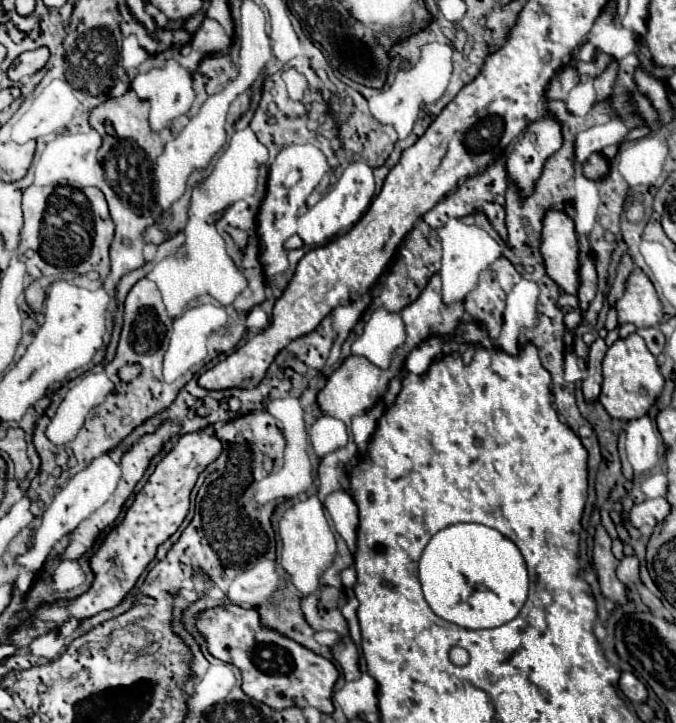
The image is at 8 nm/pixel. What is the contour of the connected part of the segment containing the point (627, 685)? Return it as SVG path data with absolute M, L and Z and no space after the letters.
M622 673L618 685L620 685L622 693L624 693L630 701L634 701L634 703L646 703L648 691L646 691L646 687L644 687L632 673Z

